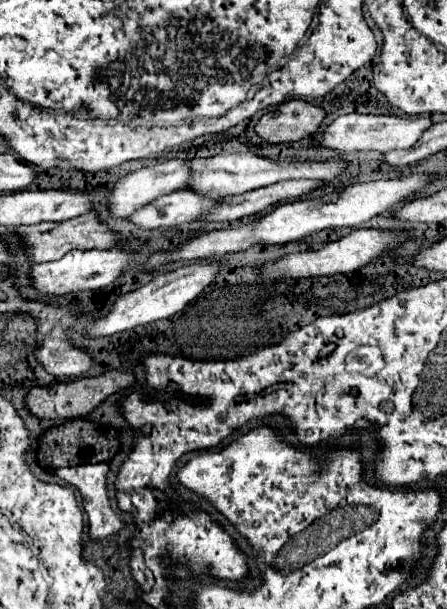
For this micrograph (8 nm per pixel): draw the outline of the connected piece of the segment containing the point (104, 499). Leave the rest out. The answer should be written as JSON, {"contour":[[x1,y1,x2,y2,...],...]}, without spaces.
{"contour":[[80,464,56,470,64,482,74,484,82,496,82,506,88,514,90,536,94,540,106,538,124,528,122,518,112,510,108,498,108,472,110,464]]}

